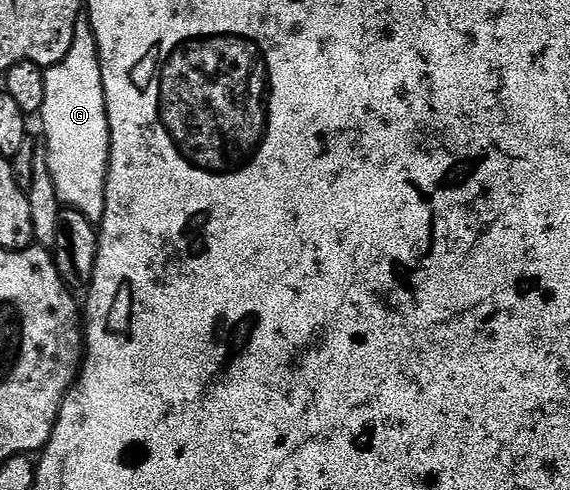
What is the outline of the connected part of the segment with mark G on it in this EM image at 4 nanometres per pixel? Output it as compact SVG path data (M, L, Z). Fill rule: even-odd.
M87 22L77 23L70 53L66 53L61 63L45 70L44 80L46 101L38 119L44 122L48 172L54 181L54 189L65 208L82 213L92 223L99 224L106 209L108 158L112 142L96 34Z

